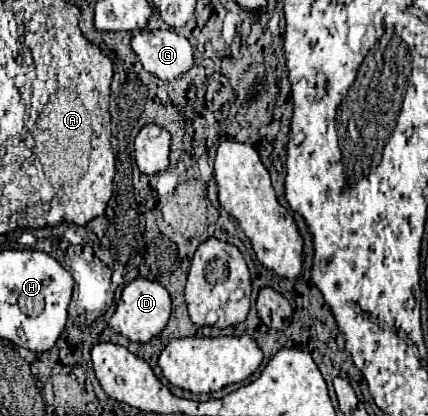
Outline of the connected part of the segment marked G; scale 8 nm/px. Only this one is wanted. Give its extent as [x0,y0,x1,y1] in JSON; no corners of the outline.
[131,30,193,80]

